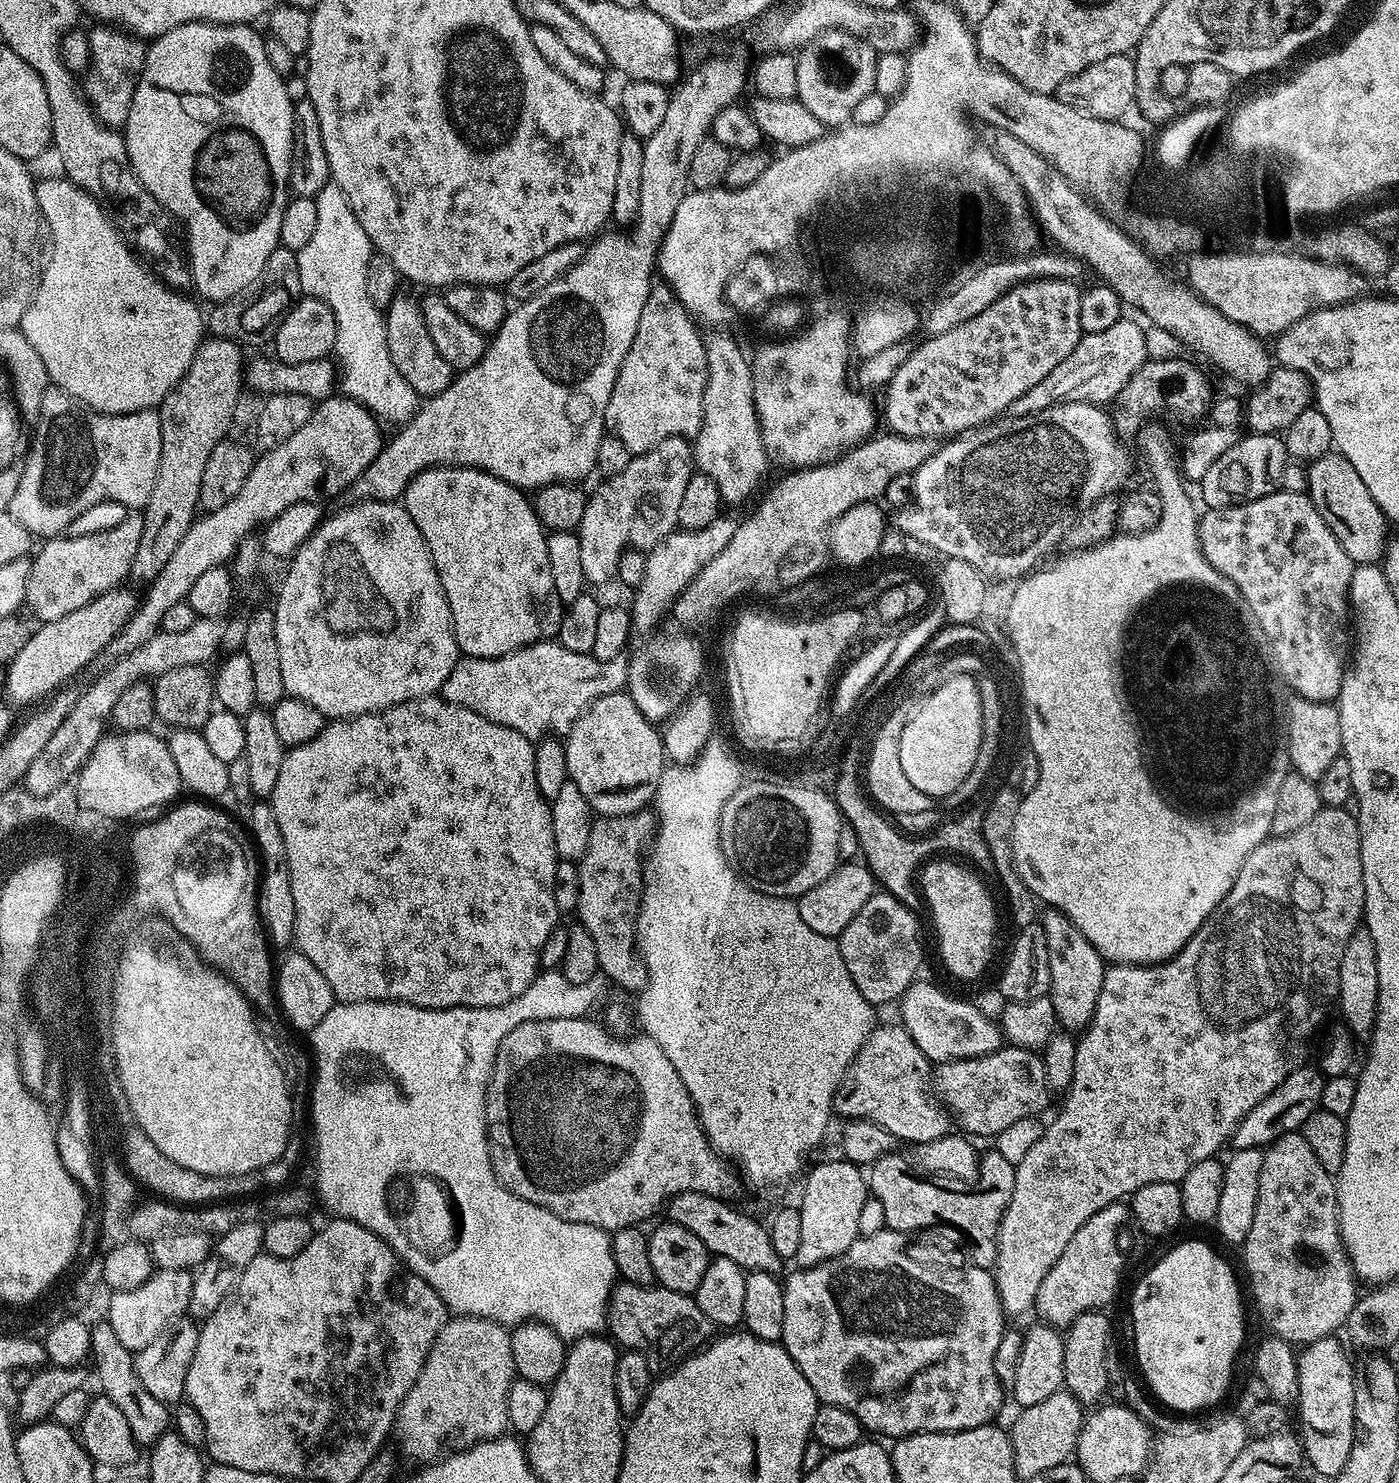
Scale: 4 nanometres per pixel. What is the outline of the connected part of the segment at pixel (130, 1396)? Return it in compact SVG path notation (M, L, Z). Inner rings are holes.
M107 1322L91 1325L90 1334L90 1364L96 1367L96 1380L100 1383L99 1391L126 1417L126 1423L130 1425L130 1434L134 1434L137 1445L151 1446L156 1443L164 1432L170 1428L170 1408L163 1404L146 1386L142 1386L142 1378L138 1378L136 1358L133 1352L122 1346L122 1341L110 1330Z

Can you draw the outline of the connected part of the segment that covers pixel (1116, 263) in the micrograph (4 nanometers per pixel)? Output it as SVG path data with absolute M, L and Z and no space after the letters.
M1003 130L995 133L991 151L995 152L998 159L1011 170L1014 178L1020 184L1024 197L1028 199L1028 206L1032 210L1033 217L1043 235L1056 244L1061 251L1075 256L1083 263L1089 262L1097 276L1105 284L1118 294L1123 303L1132 309L1140 310L1150 321L1153 327L1166 330L1174 334L1181 345L1188 345L1202 355L1210 358L1222 371L1226 372L1236 381L1246 384L1248 388L1259 387L1274 367L1271 351L1264 346L1265 341L1252 332L1246 330L1240 323L1226 318L1220 311L1214 309L1206 301L1201 299L1185 283L1174 282L1166 278L1155 266L1157 261L1146 248L1133 236L1129 236L1116 224L1114 224L1101 209L1094 204L1080 190L1075 181L1071 180L1057 167L1053 166L1042 154L1038 154L1022 138L1014 138L1014 134Z

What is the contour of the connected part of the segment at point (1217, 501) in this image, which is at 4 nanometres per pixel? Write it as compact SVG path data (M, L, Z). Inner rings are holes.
M1248 434L1240 439L1198 482L1200 496L1208 508L1225 508L1245 504L1247 500L1262 498L1277 491L1284 480L1284 471L1290 465L1290 457L1283 439L1276 434Z

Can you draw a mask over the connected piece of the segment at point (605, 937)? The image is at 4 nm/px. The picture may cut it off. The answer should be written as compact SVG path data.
M641 810L625 816L596 816L590 826L590 843L586 854L578 862L580 889L575 915L580 916L579 927L590 934L594 950L598 950L598 969L605 972L614 983L628 992L639 994L644 991L648 975L646 966L636 951L636 916L640 913L640 896L644 893L644 861L646 849L651 845L658 827L658 820L651 811Z

